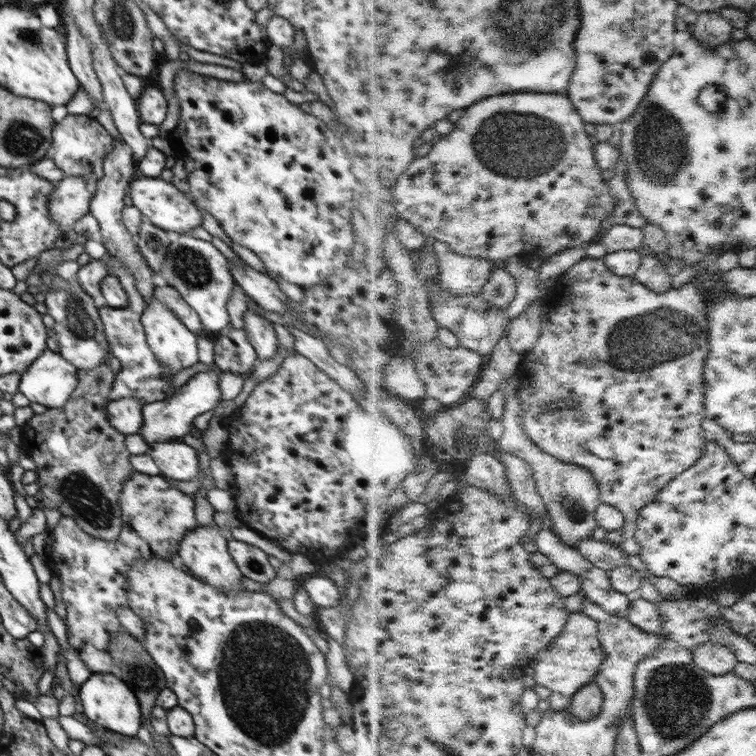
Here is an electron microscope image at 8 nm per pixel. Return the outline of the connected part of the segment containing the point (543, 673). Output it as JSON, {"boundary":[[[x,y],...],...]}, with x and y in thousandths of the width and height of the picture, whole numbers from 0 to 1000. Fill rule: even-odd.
{"boundary":[[[771,807],[763,808],[755,812],[754,821],[746,829],[745,840],[710,866],[705,880],[709,901],[731,914],[728,921],[728,937],[733,940],[743,942],[746,939],[751,942],[767,913],[790,899],[794,885],[803,870],[802,856],[795,844],[792,821],[778,815]]]}

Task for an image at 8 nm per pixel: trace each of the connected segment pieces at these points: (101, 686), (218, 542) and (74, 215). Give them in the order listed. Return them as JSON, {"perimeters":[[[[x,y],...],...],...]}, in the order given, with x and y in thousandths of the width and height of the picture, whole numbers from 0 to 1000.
{"perimeters":[[[[122,890],[116,899],[104,905],[104,921],[114,951],[123,952],[131,962],[167,974],[179,975],[188,960],[185,931],[173,910],[153,894],[143,890]]],[[[261,696],[239,716],[237,734],[253,757],[253,762],[265,771],[291,778],[296,783],[320,783],[325,782],[321,772],[324,765],[312,750],[307,734],[300,725],[300,713],[291,700],[282,697]]],[[[85,234],[73,245],[63,267],[66,287],[82,303],[95,303],[98,295],[116,282],[123,258],[116,253],[111,234]]]]}

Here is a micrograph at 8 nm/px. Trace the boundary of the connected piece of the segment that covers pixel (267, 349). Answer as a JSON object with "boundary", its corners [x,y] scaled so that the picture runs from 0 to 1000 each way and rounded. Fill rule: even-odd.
{"boundary":[[[329,409],[323,414],[321,425],[321,435],[339,464],[341,478],[360,474],[368,466],[368,447],[360,426]]]}

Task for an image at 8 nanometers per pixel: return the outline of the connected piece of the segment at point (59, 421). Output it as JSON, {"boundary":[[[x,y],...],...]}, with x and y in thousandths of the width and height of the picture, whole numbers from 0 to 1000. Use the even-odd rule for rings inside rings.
{"boundary":[[[146,460],[140,462],[140,466],[143,466],[140,467],[140,472],[135,475],[135,480],[130,480],[130,484],[122,485],[119,489],[102,488],[101,497],[103,497],[103,509],[101,509],[101,515],[95,517],[95,522],[93,522],[93,526],[87,530],[87,534],[83,538],[63,541],[56,548],[45,548],[45,550],[30,562],[33,571],[33,586],[30,593],[48,612],[49,640],[52,642],[50,663],[53,664],[54,671],[74,672],[87,685],[98,688],[102,697],[104,697],[107,702],[114,704],[118,709],[124,709],[127,713],[132,714],[155,714],[160,706],[160,701],[163,700],[163,688],[160,687],[161,677],[160,671],[157,669],[156,656],[161,643],[164,643],[164,636],[172,632],[179,623],[171,608],[173,601],[167,595],[167,590],[164,590],[167,575],[152,569],[151,563],[146,561],[143,553],[142,537],[143,532],[146,532],[143,520],[148,517],[148,507],[151,507],[153,495],[146,485],[143,478],[147,466]]]}

